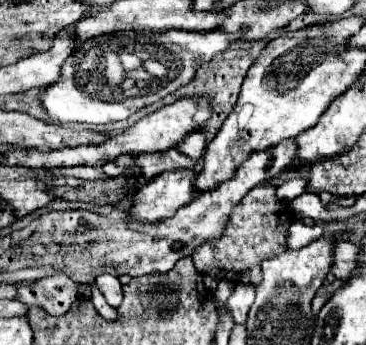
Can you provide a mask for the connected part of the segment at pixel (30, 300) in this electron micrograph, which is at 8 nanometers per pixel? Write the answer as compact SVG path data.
M63 273L19 287L17 299L29 307L37 305L49 315L65 315L77 299L77 285Z

